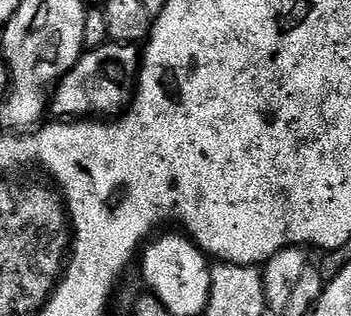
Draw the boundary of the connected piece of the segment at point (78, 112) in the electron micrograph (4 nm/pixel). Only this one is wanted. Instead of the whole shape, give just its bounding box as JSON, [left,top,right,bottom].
[50,41,140,120]

